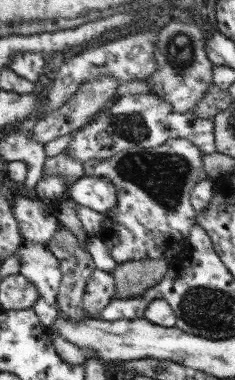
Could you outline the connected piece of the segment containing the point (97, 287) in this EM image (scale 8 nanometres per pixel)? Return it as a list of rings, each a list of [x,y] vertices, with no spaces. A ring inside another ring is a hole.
[[[94,269],[84,287],[82,310],[97,318],[115,300],[115,280],[111,273]]]

